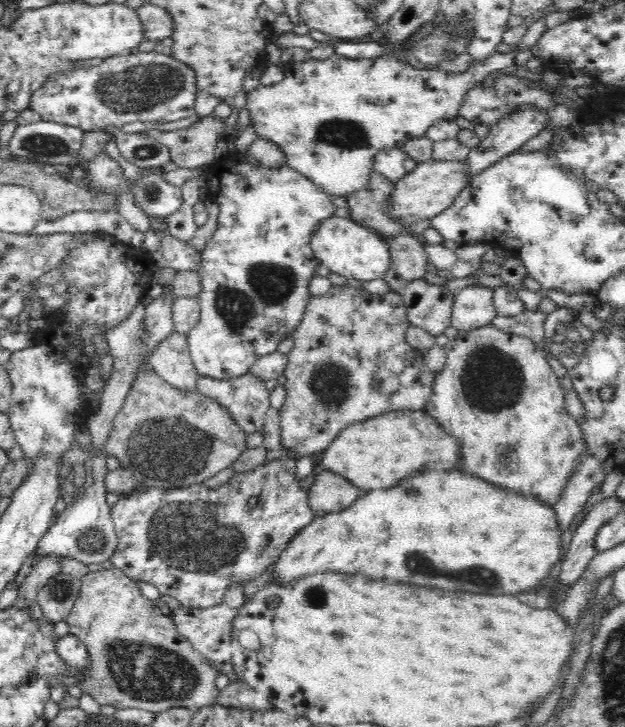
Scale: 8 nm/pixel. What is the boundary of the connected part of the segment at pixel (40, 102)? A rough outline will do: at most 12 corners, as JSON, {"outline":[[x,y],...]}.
{"outline":[[167,52],[106,58],[32,94],[46,122],[106,132],[193,116]]}

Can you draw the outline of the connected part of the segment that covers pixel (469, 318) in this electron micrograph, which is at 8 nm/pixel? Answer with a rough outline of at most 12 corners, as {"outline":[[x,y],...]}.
{"outline":[[474,284],[455,293],[458,330],[492,324],[493,288]]}

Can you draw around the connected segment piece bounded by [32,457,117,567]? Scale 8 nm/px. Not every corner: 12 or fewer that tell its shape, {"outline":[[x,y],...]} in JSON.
{"outline":[[104,457],[38,540],[44,558],[109,560],[117,536],[106,503]]}

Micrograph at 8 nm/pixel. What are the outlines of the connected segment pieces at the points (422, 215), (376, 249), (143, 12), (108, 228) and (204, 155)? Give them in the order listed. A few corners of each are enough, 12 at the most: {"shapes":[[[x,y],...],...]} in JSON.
{"shapes":[[[463,162],[417,163],[381,212],[406,227],[434,218],[466,185]],[[346,212],[308,237],[318,264],[347,279],[381,277],[384,239]],[[143,3],[135,8],[144,41],[162,41],[172,34],[163,8]],[[75,210],[27,235],[106,233],[133,248],[144,234],[117,211]],[[206,116],[187,128],[141,134],[166,146],[178,167],[216,161],[224,121]]]}

